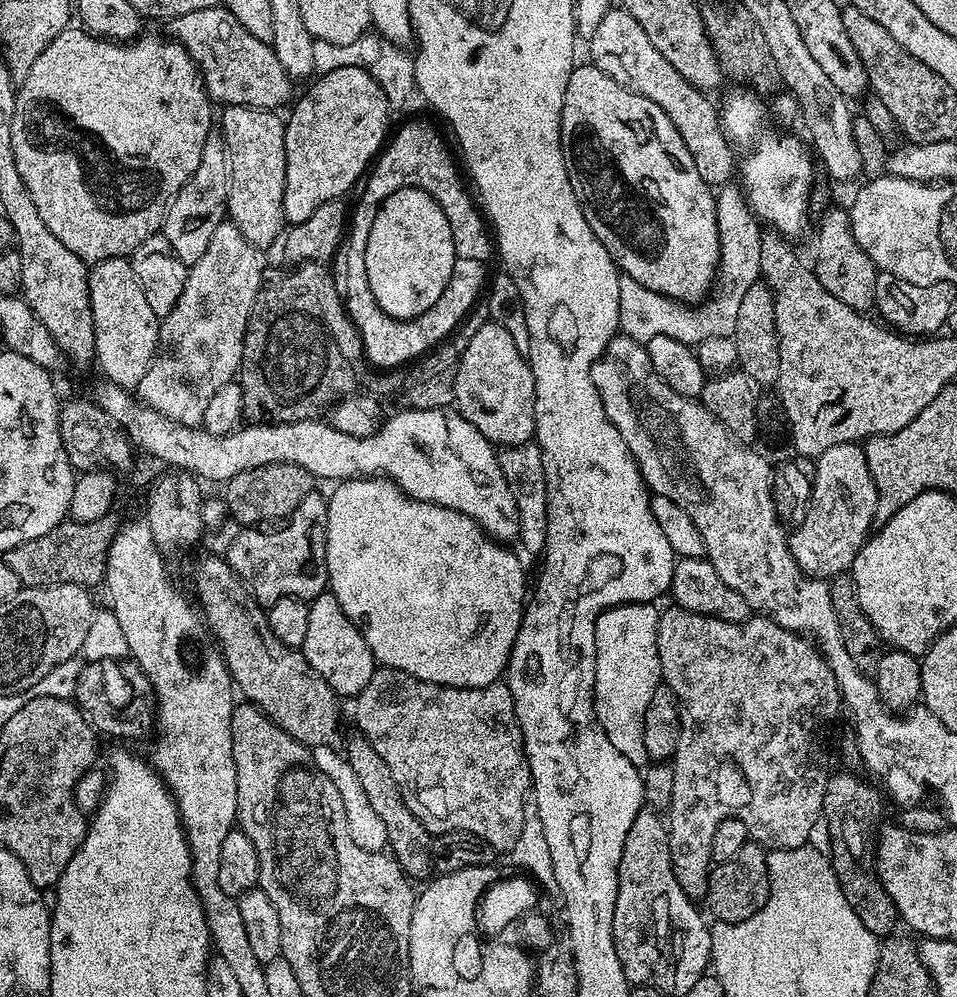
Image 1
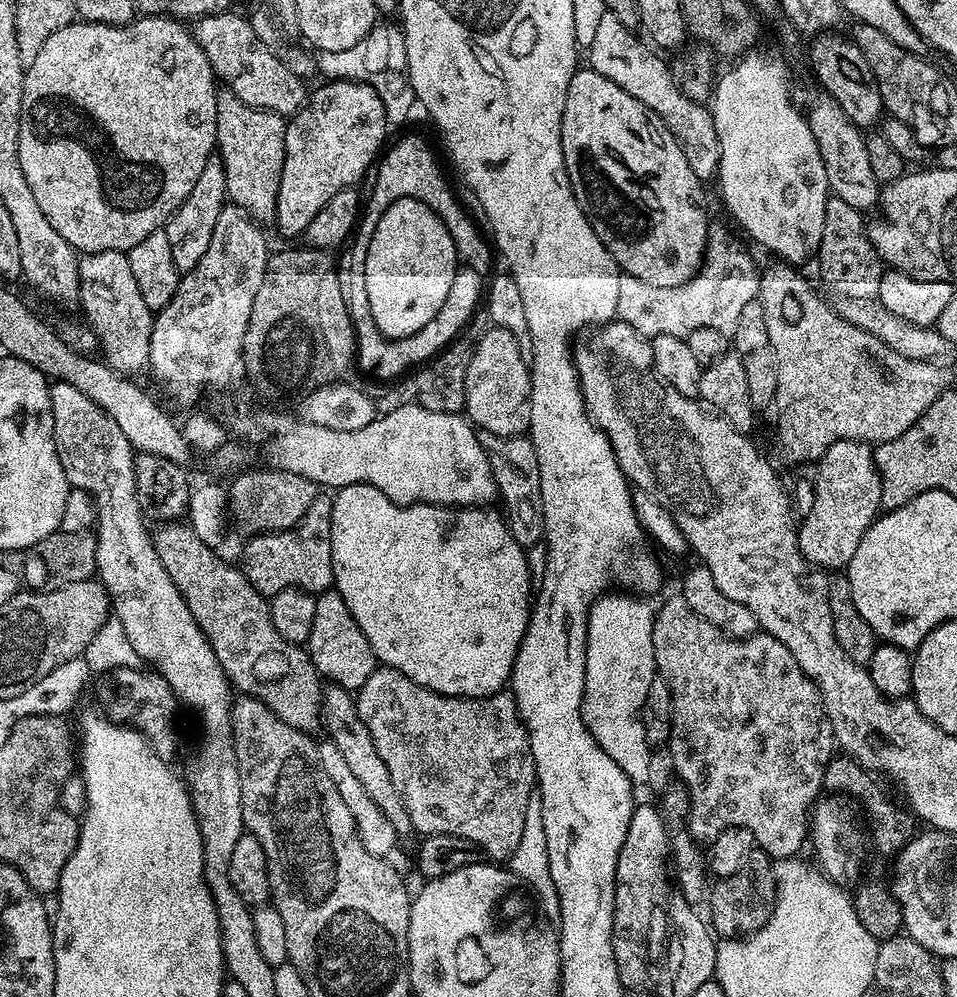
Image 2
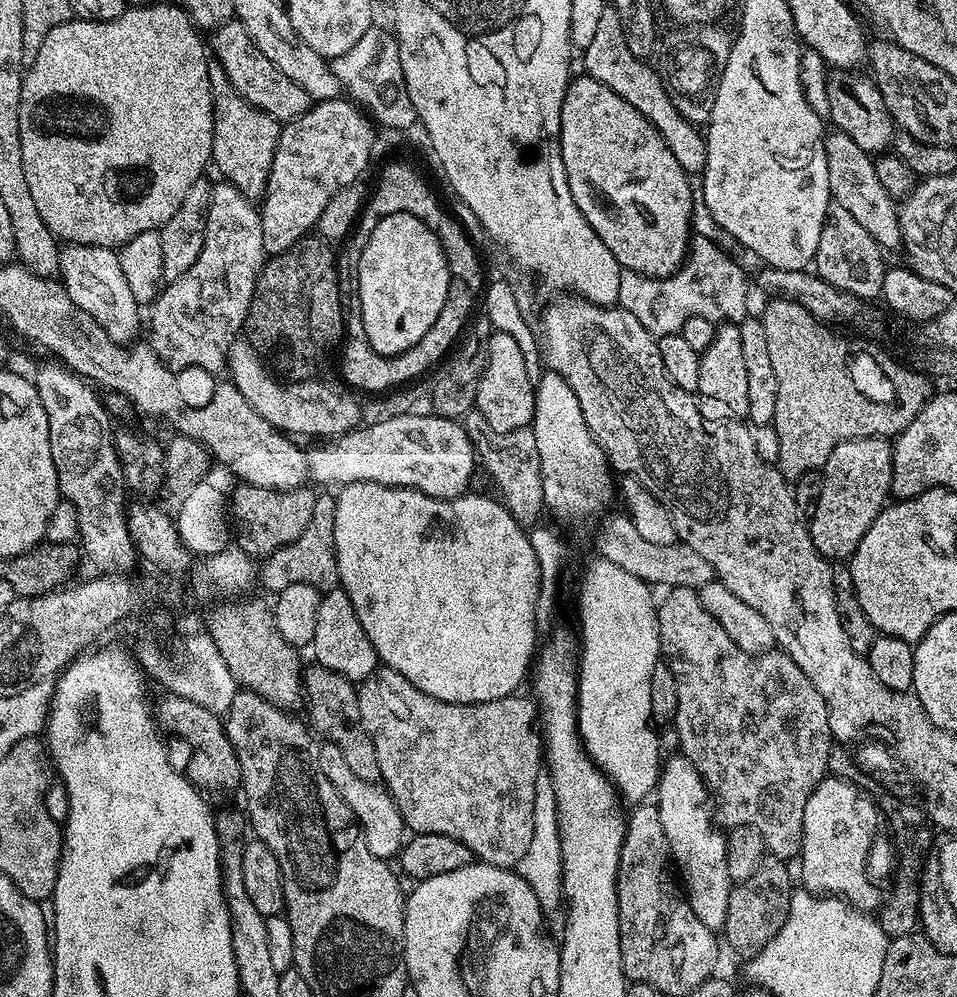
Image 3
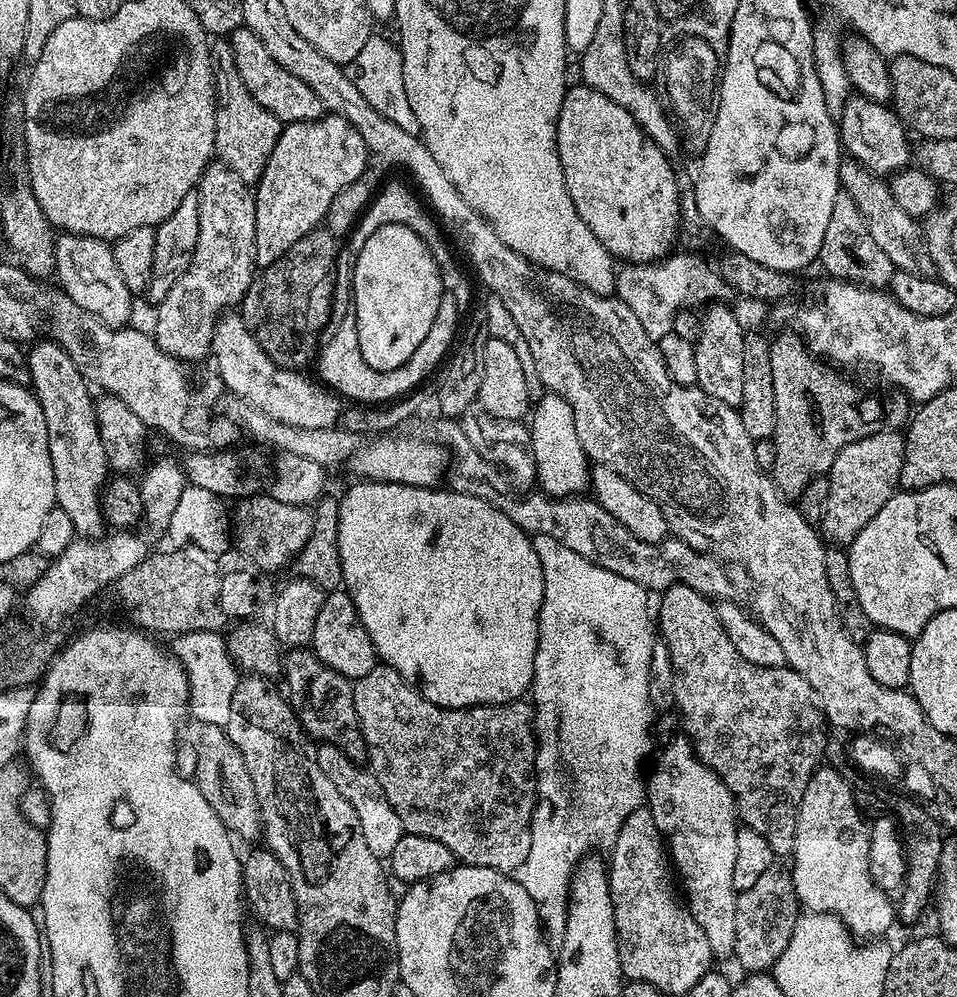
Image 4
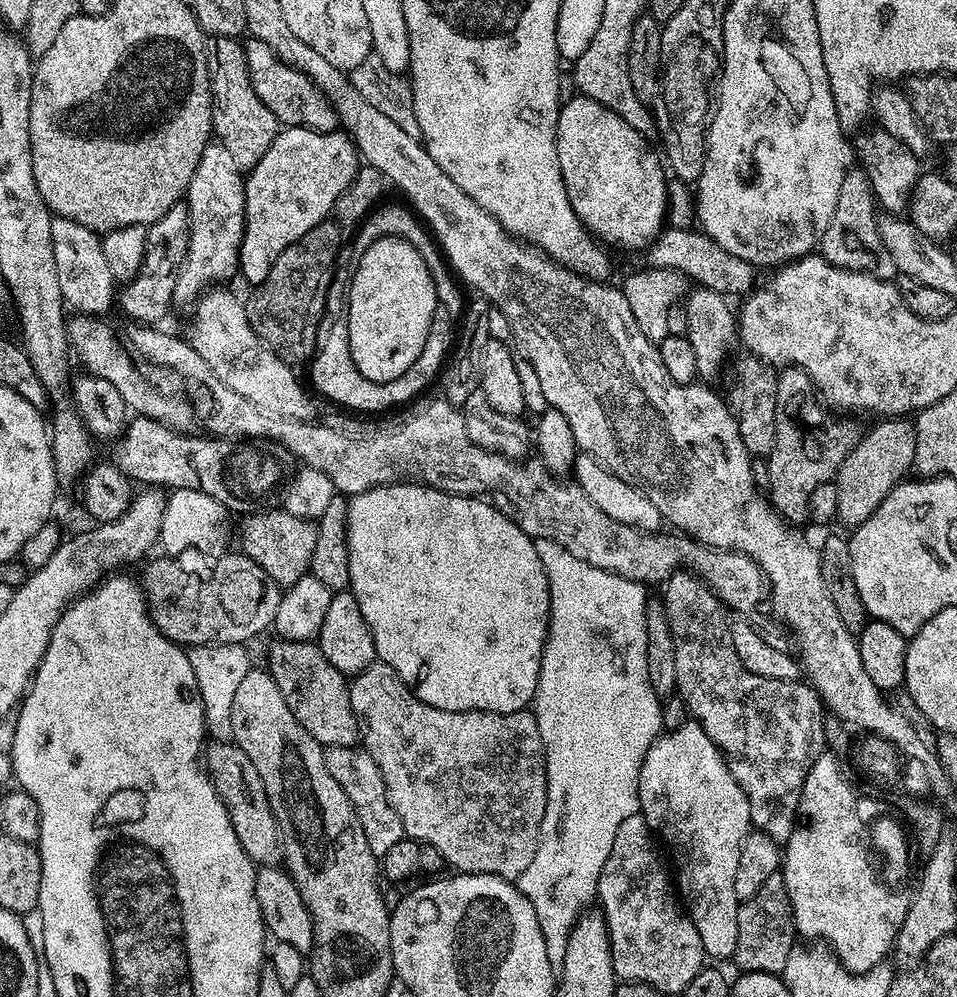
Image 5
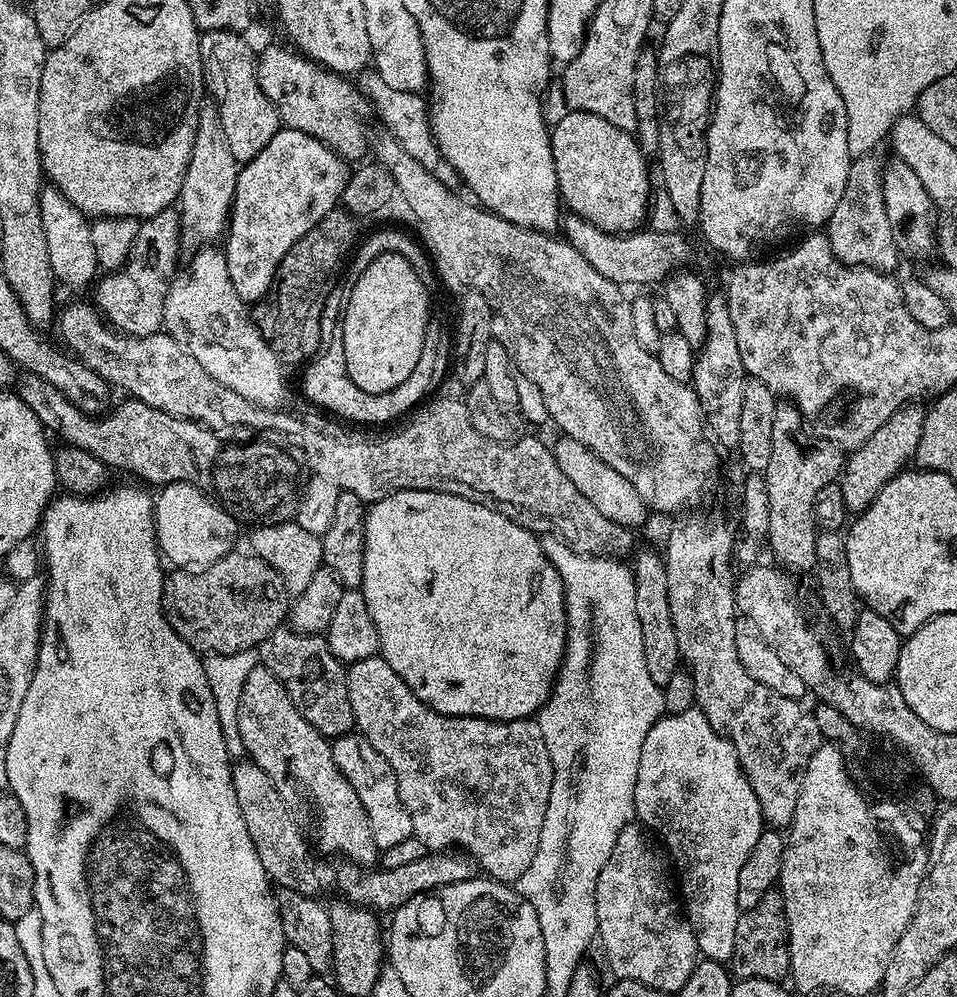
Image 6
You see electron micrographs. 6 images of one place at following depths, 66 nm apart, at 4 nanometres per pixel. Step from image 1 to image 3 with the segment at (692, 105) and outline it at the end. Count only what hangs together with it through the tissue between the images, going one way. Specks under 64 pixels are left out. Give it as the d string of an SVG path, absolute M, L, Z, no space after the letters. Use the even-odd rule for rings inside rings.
M611 6L602 10L602 19L598 21L598 27L594 33L594 39L590 46L583 49L583 71L594 77L602 86L610 86L618 98L626 98L634 110L638 110L650 123L656 127L658 134L666 142L670 154L678 158L678 166L689 174L703 173L708 157L708 141L705 133L697 125L688 121L684 115L670 102L670 98L664 89L664 82L655 67L652 68L643 59L630 54L630 50L624 41L622 26L616 21L616 11Z

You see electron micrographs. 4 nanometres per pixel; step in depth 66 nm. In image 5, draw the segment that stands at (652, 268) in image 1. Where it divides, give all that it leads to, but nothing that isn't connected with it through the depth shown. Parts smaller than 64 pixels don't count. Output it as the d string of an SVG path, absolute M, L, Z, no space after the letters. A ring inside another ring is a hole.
M572 94L560 105L556 149L562 182L574 214L605 245L644 250L665 227L669 215L666 168L648 144L630 122L594 98Z

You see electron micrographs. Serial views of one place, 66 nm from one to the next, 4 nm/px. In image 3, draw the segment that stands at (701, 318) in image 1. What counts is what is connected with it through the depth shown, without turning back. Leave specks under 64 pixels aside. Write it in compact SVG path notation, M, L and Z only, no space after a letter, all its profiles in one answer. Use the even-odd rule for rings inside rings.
M693 235L684 263L666 279L652 279L636 271L622 270L617 303L657 338L681 333L684 322L692 317L704 317L715 324L738 324L748 314L750 280L749 277L747 280L743 268L734 260L712 240Z

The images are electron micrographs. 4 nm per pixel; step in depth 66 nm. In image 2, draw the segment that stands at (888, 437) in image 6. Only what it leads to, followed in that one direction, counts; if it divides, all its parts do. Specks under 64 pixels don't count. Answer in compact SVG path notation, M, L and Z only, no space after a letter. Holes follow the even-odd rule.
M839 440L826 450L815 468L814 506L810 506L810 514L803 517L798 528L800 549L821 570L844 570L882 508L882 482L873 445L862 440Z

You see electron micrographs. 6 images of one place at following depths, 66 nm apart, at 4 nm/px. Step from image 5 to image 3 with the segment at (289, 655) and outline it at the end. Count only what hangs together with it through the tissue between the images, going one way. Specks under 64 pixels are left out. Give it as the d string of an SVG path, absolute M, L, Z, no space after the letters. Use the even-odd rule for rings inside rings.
M315 662L309 664L309 668L307 665L302 672L306 708L308 704L307 723L317 733L320 731L327 743L338 746L338 750L342 750L346 763L349 764L350 770L354 774L358 774L358 778L366 778L366 782L379 781L378 754L374 754L374 742L362 722L362 714L358 710L357 685L334 670L326 670Z

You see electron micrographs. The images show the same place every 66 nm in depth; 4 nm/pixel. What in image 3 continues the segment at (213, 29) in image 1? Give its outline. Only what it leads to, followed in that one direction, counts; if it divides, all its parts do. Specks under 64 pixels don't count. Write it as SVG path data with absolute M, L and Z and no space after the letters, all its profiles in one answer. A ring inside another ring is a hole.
M235 18L229 20L221 28L215 29L211 36L210 52L215 63L226 70L226 76L230 78L234 90L242 94L242 98L246 98L263 112L269 112L275 120L281 122L296 120L308 112L310 101L306 90L290 82L290 78L286 78L286 74L282 74L282 70L278 70L278 66L274 66L274 62L270 62L270 58L266 58L266 54L262 54L258 46L254 46L246 26L242 26L239 20Z

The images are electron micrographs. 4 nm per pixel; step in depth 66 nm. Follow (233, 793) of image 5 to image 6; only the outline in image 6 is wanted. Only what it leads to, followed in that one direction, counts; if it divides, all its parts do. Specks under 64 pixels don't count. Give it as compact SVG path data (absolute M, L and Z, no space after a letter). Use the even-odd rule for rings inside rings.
M244 758L232 765L232 785L234 798L238 798L238 810L242 810L242 822L246 822L246 830L269 881L277 889L289 888L303 896L315 897L316 864L308 853L309 841L296 817L288 811L286 802L282 802L270 778L266 778L253 760Z

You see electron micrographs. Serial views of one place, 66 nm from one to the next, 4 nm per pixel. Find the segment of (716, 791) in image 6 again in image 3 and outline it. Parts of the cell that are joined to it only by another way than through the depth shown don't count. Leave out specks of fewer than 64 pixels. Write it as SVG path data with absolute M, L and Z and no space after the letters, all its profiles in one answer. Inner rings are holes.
M677 754L663 761L654 803L658 818L662 818L662 834L666 834L671 863L682 881L682 892L690 910L694 910L698 922L707 928L723 929L730 891L726 870L726 836L714 819L714 804L704 779L685 756Z

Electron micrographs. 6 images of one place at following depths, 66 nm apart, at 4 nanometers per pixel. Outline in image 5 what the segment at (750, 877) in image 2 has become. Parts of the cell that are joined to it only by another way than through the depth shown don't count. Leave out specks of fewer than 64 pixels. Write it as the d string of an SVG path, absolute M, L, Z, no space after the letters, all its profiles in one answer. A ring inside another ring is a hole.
M783 871L770 874L762 882L762 890L754 898L743 901L738 910L738 946L731 959L737 964L741 973L771 972L783 973L790 958L798 933L796 923L792 920L790 898L786 894L786 882Z

